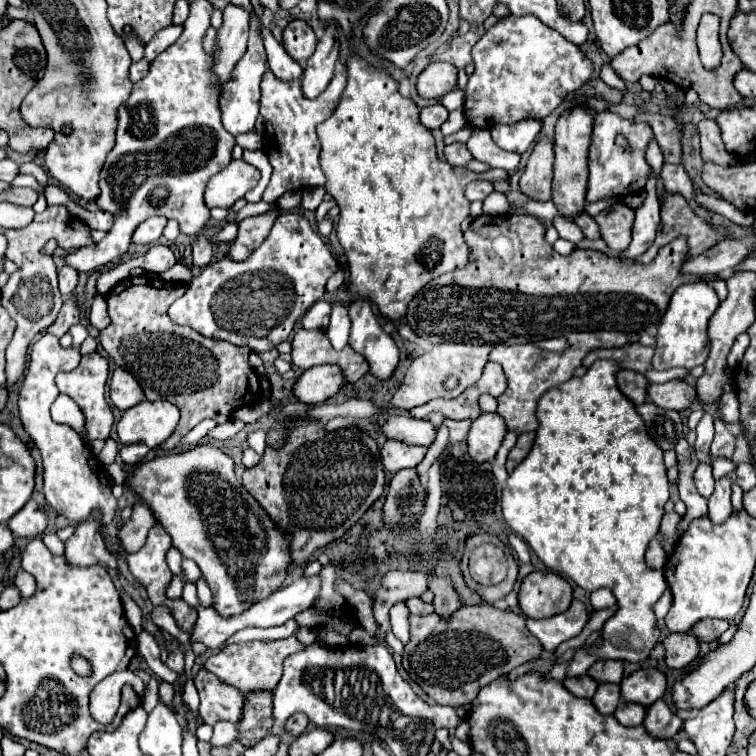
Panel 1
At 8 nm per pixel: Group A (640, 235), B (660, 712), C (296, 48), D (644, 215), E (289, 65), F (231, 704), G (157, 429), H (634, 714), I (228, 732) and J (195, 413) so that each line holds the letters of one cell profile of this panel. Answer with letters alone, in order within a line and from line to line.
A D
B
C
E
F
G
H
I
J

